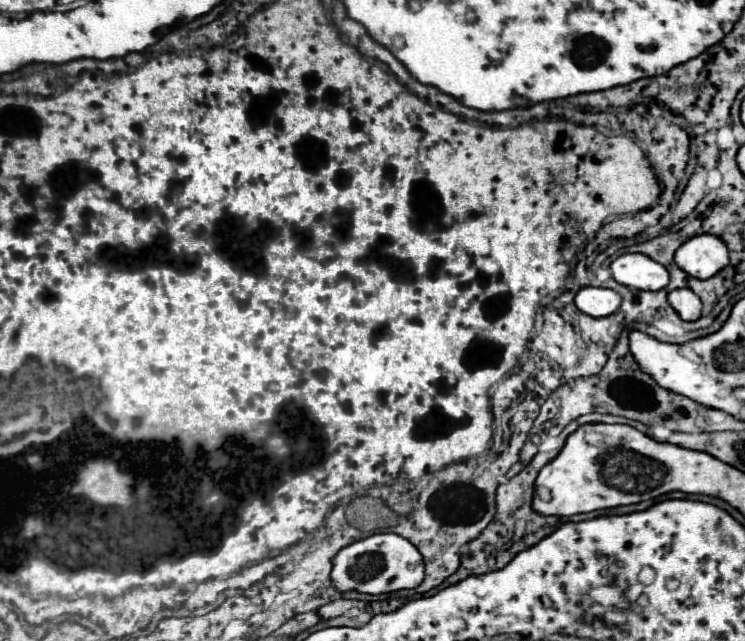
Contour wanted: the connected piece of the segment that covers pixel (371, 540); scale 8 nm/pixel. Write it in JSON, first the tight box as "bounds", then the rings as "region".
{"bounds":[332,532,424,594],"region":[[[392,532],[372,534],[346,546],[336,554],[332,568],[332,582],[340,592],[358,590],[364,594],[384,594],[404,588],[416,588],[422,580],[424,580],[422,554],[410,540]]]}

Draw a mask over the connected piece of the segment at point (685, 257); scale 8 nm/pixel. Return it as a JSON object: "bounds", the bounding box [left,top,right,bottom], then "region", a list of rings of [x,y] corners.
{"bounds":[676,236,728,280],"region":[[[694,236],[676,250],[676,264],[688,276],[708,280],[728,266],[728,248],[716,236]]]}

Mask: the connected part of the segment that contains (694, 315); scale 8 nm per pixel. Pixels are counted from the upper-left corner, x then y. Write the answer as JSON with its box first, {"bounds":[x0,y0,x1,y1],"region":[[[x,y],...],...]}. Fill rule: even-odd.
{"bounds":[668,288,702,322],"region":[[[690,288],[672,290],[672,292],[668,294],[668,302],[670,302],[670,306],[678,312],[678,316],[680,316],[682,320],[694,322],[694,320],[700,318],[702,302],[700,302],[700,298],[698,298]]]}

